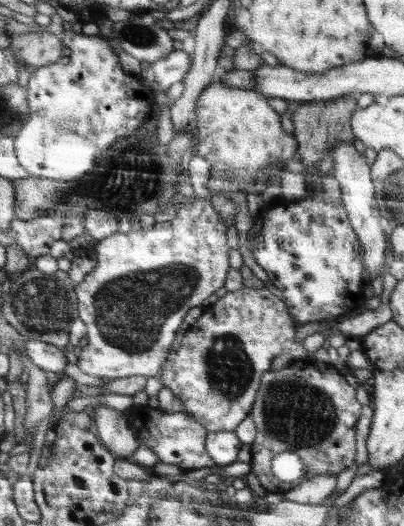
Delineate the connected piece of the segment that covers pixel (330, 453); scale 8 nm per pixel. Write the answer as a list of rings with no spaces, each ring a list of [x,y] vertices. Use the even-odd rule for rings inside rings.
[[[316,357],[294,359],[288,366],[280,370],[268,370],[263,373],[261,384],[257,389],[256,399],[249,416],[253,419],[256,435],[252,444],[252,460],[249,471],[260,479],[267,494],[277,497],[297,487],[301,481],[330,473],[338,477],[339,473],[351,467],[356,457],[355,427],[360,415],[360,403],[354,399],[354,389],[330,367],[330,363],[321,362]],[[284,451],[299,452],[300,459],[306,469],[305,476],[296,482],[282,482],[272,474],[272,459]]]

